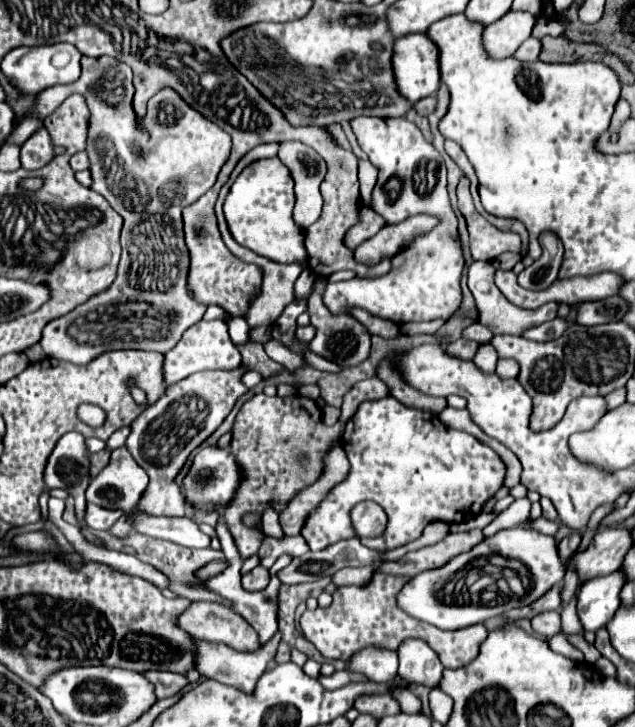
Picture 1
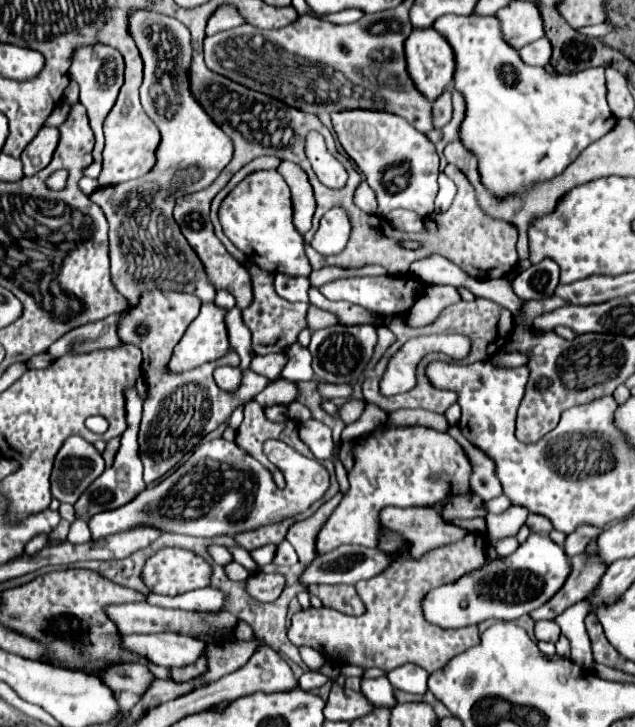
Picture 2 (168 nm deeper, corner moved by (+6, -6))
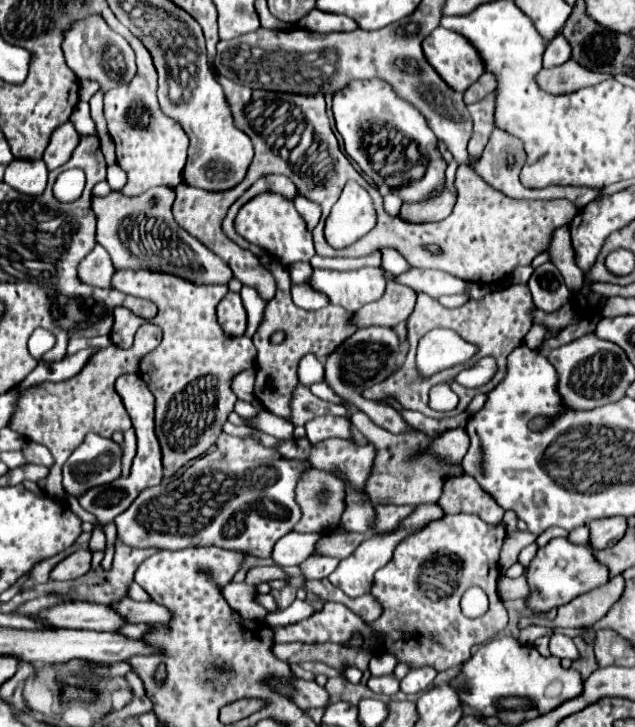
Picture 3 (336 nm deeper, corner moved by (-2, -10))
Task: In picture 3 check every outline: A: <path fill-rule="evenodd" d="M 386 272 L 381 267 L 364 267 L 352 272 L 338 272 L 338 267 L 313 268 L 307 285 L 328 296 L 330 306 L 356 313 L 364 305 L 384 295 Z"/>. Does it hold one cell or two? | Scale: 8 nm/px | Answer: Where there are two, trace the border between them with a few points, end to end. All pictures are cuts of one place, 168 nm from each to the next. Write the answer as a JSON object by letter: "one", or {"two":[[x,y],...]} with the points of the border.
{"A":"one"}

